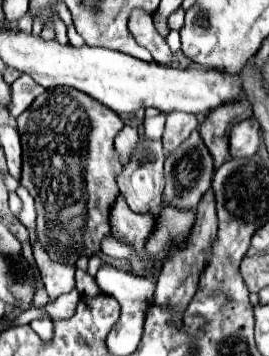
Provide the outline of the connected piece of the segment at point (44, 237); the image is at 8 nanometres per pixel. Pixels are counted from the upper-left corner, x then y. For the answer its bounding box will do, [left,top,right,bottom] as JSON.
[17,86,125,258]

